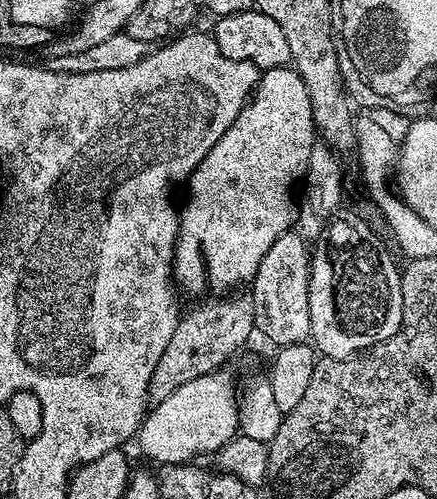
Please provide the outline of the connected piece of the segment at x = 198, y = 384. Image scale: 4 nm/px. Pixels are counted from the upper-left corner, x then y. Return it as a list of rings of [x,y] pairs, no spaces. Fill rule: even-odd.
[[[218,370],[211,374],[203,374],[203,378],[191,378],[191,382],[185,383],[183,386],[179,386],[179,390],[175,390],[175,394],[167,394],[167,398],[156,401],[148,409],[147,415],[141,422],[141,427],[138,428],[135,437],[135,444],[141,447],[141,452],[149,460],[154,460],[154,465],[160,466],[163,464],[187,464],[196,461],[196,456],[205,456],[208,454],[215,454],[220,450],[227,442],[231,442],[234,436],[238,435],[241,423],[239,422],[239,410],[237,409],[237,401],[239,399],[238,393],[235,391],[235,384],[233,388],[233,376],[229,373],[229,370]]]

